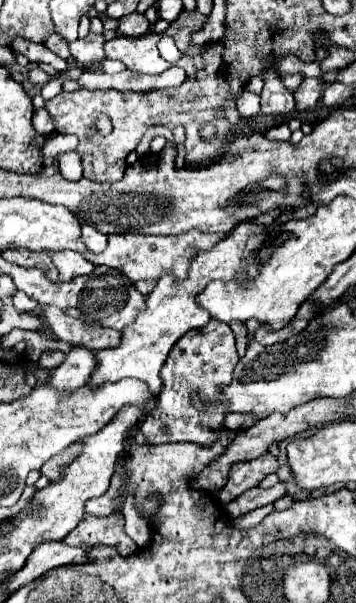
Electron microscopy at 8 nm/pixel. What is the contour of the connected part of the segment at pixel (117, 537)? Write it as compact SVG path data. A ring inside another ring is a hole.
M106 516L106 518L84 518L72 536L64 538L70 546L96 546L106 544L120 552L120 556L132 556L138 550L136 542L124 532L122 516Z

